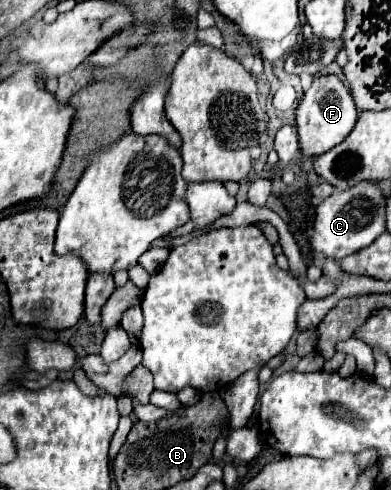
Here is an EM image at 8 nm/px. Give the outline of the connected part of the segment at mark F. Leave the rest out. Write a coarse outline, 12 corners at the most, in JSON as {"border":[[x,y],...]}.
{"border":[[335,74],[315,76],[297,106],[305,158],[337,146],[359,112]]}

